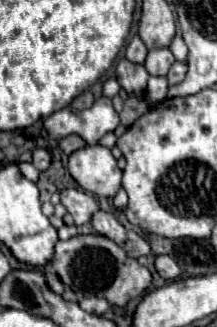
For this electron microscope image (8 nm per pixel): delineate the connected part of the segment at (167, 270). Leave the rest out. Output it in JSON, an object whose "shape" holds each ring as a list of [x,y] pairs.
{"shape":[[[158,255],[156,257],[156,271],[168,281],[172,281],[172,279],[176,279],[180,275],[180,267],[170,255]]]}

